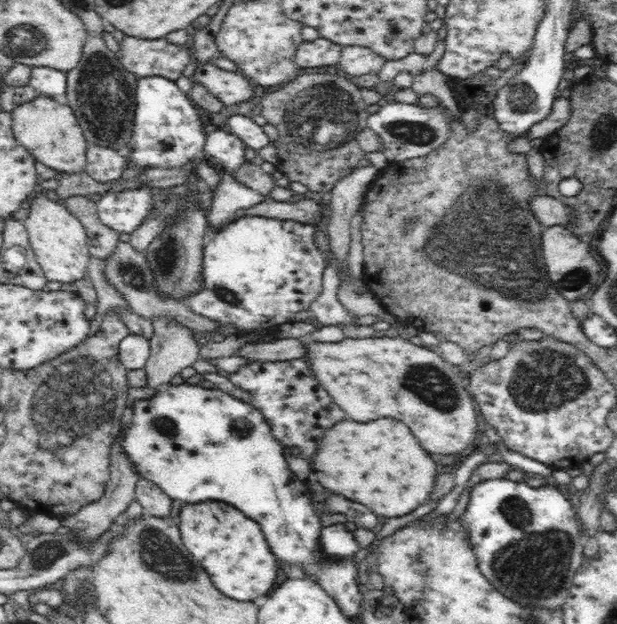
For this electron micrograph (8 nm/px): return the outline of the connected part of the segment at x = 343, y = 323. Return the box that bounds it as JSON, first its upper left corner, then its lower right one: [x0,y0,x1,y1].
[309,264,377,338]

